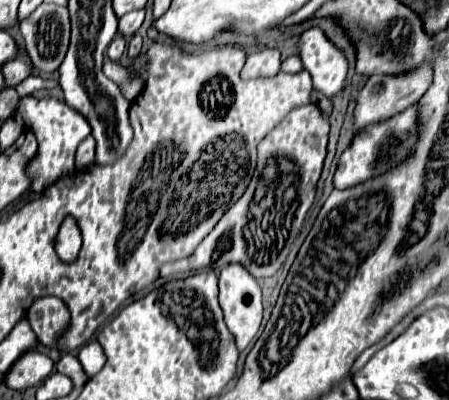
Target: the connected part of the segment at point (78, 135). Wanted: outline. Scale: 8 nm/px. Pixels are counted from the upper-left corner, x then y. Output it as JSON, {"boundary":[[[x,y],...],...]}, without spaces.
{"boundary":[[[25,96],[19,106],[19,114],[25,120],[25,128],[31,130],[39,142],[37,158],[29,164],[29,176],[33,180],[33,190],[43,192],[57,178],[75,170],[75,150],[77,146],[91,134],[91,126],[77,110],[69,108],[65,102],[55,98],[37,100],[33,96]]]}

